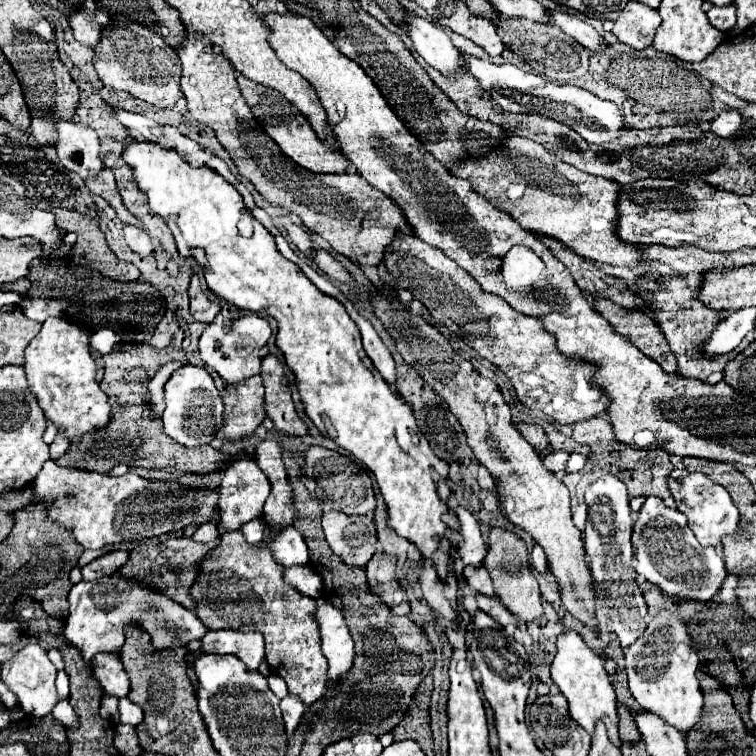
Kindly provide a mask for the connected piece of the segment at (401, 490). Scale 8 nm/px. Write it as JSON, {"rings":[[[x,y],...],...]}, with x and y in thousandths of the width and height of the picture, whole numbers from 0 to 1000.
{"rings":[[[194,185],[168,188],[163,196],[163,212],[173,220],[176,241],[184,246],[184,254],[194,259],[200,283],[208,283],[218,291],[234,320],[237,336],[247,344],[255,344],[266,354],[276,384],[319,410],[353,415],[366,423],[366,460],[390,495],[390,511],[403,537],[403,548],[430,579],[440,579],[446,590],[464,598],[499,630],[504,656],[512,667],[515,698],[544,714],[554,725],[557,735],[581,751],[581,762],[589,767],[589,762],[597,757],[597,746],[591,743],[591,733],[581,730],[581,714],[591,698],[583,683],[594,675],[589,664],[597,653],[594,643],[589,640],[591,611],[573,601],[565,582],[546,582],[552,563],[544,537],[525,521],[525,516],[517,519],[517,511],[496,489],[493,479],[485,474],[478,458],[475,434],[454,410],[454,405],[443,394],[422,386],[388,347],[380,347],[380,341],[369,336],[364,315],[358,315],[356,304],[345,294],[335,294],[335,310],[329,315],[316,310],[313,294],[319,278],[324,275],[321,265],[316,262],[316,254],[303,241],[298,241],[298,235],[284,230],[284,225],[274,225],[274,220],[258,222],[234,198]]]}

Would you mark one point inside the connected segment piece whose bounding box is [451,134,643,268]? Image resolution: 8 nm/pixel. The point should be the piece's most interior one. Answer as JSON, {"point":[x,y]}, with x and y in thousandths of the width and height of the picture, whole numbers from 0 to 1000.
{"point":[722,259]}

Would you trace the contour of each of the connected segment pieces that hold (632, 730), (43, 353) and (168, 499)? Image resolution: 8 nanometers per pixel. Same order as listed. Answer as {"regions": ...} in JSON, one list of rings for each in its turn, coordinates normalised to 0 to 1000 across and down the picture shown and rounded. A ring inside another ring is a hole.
{"regions":[[[[819,931],[816,942],[819,942],[819,976],[821,976],[821,984],[824,984],[824,989],[835,989],[837,984],[843,984],[848,979],[845,963],[840,960],[840,950],[837,950],[837,944],[829,934]]],[[[62,421],[52,442],[33,460],[33,495],[60,553],[73,558],[75,569],[102,585],[120,569],[134,569],[147,553],[144,524],[126,503],[126,479],[118,468],[118,439],[83,421]]],[[[60,611],[41,640],[44,661],[60,667],[60,680],[86,701],[97,704],[110,725],[131,728],[139,720],[157,720],[163,714],[189,714],[218,704],[239,701],[250,693],[269,693],[287,672],[287,651],[261,651],[237,638],[197,638],[179,624],[149,632],[102,622],[99,616],[75,616]]]]}

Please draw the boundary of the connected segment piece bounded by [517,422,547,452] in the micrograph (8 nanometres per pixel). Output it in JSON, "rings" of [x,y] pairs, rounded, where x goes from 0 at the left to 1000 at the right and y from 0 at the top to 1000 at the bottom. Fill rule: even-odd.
{"rings":[[[689,558],[689,561],[684,561],[684,569],[692,574],[692,579],[694,579],[710,598],[716,598],[716,587],[724,587],[724,577],[721,577],[718,566],[713,566],[713,563]]]}

